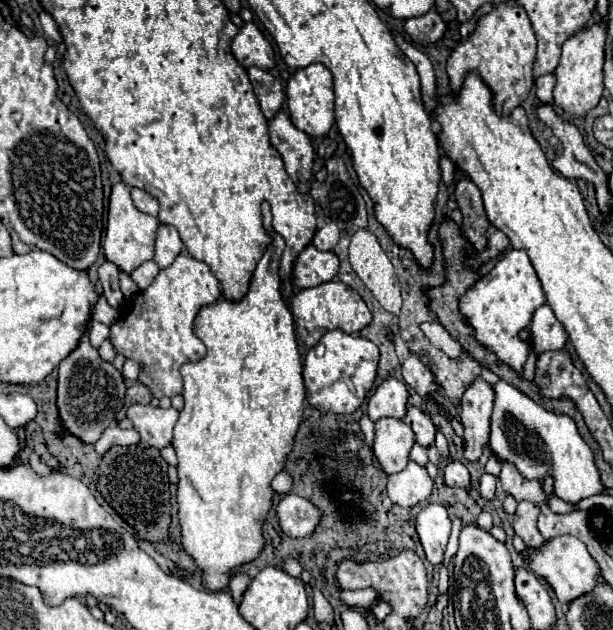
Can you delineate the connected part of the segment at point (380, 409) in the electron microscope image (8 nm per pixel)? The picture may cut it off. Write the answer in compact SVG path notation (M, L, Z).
M386 378L368 398L368 416L372 422L384 416L404 418L406 402L408 402L406 384L396 378Z

